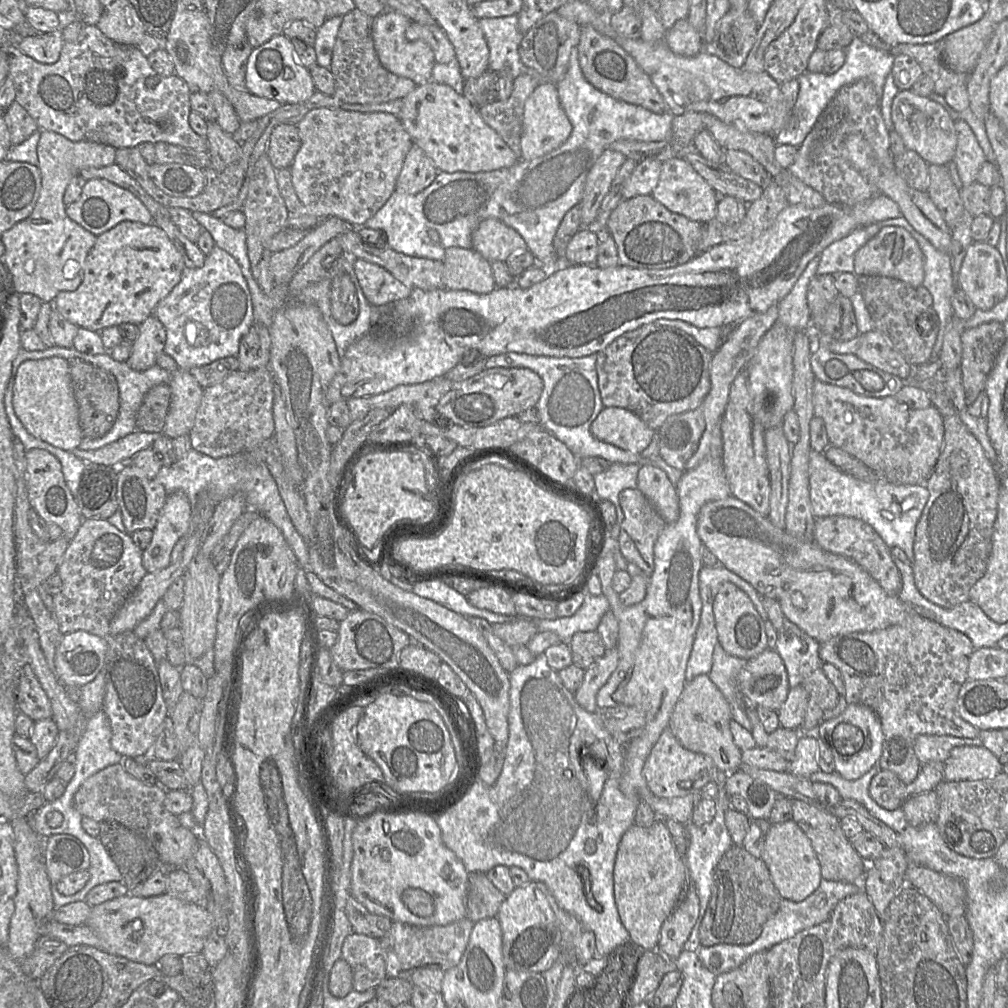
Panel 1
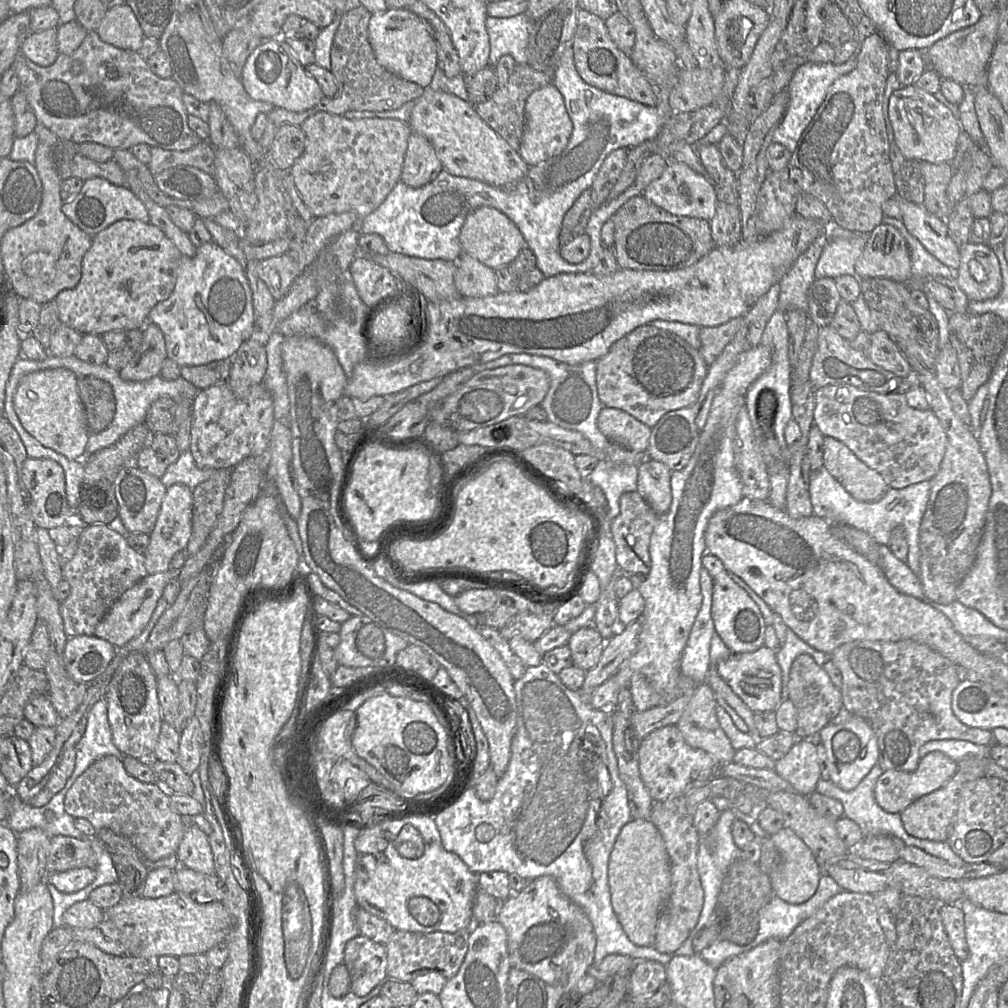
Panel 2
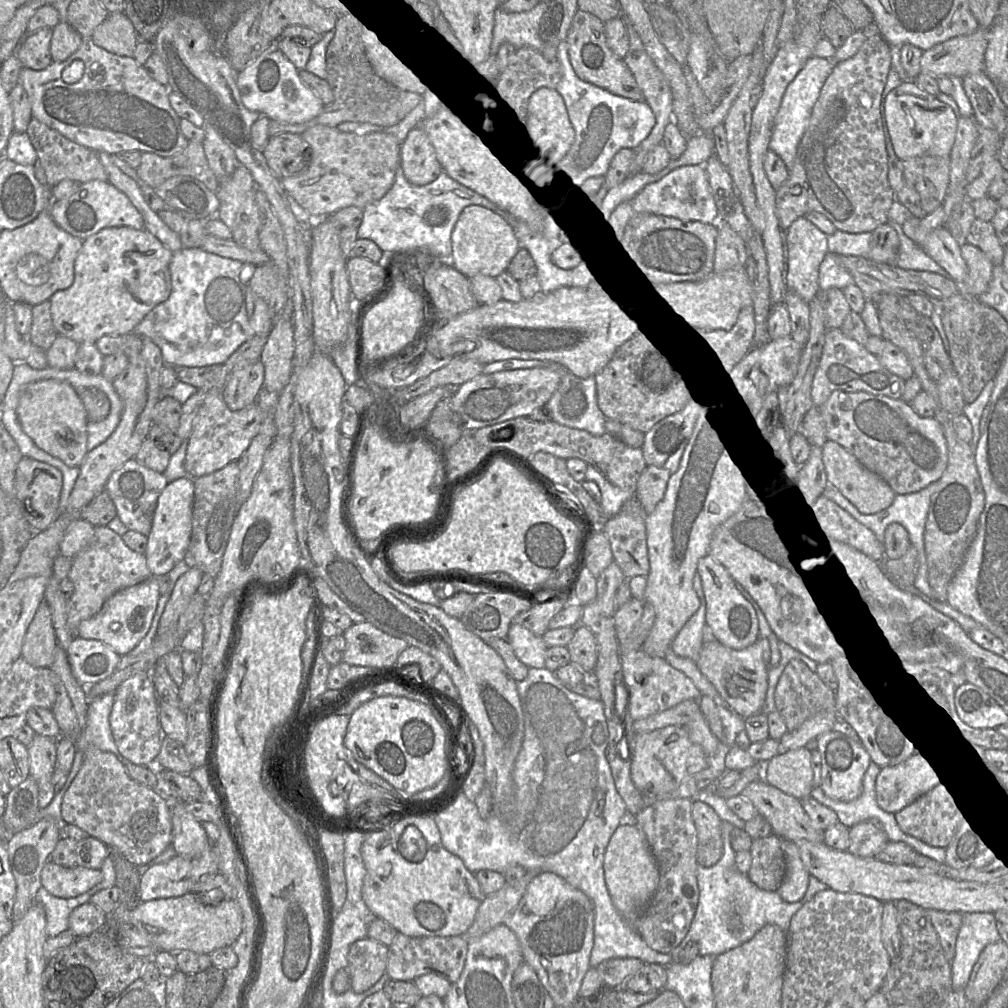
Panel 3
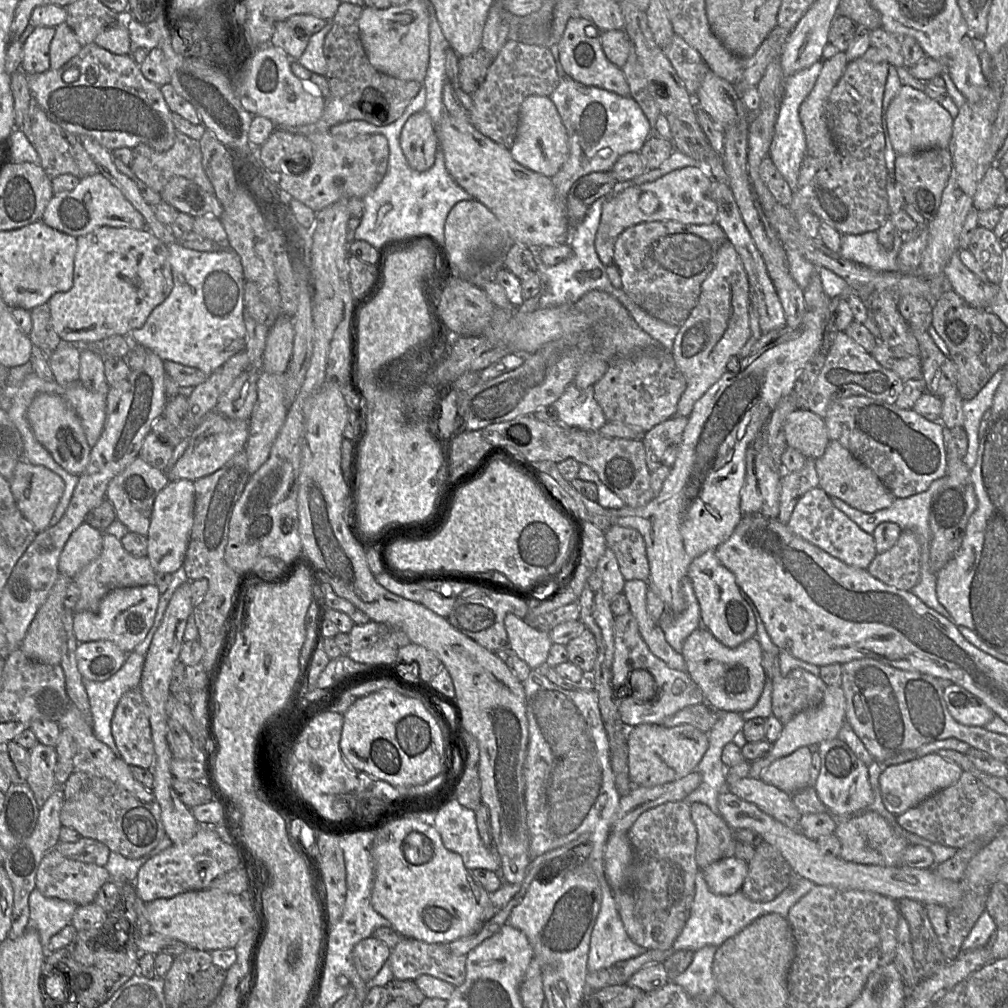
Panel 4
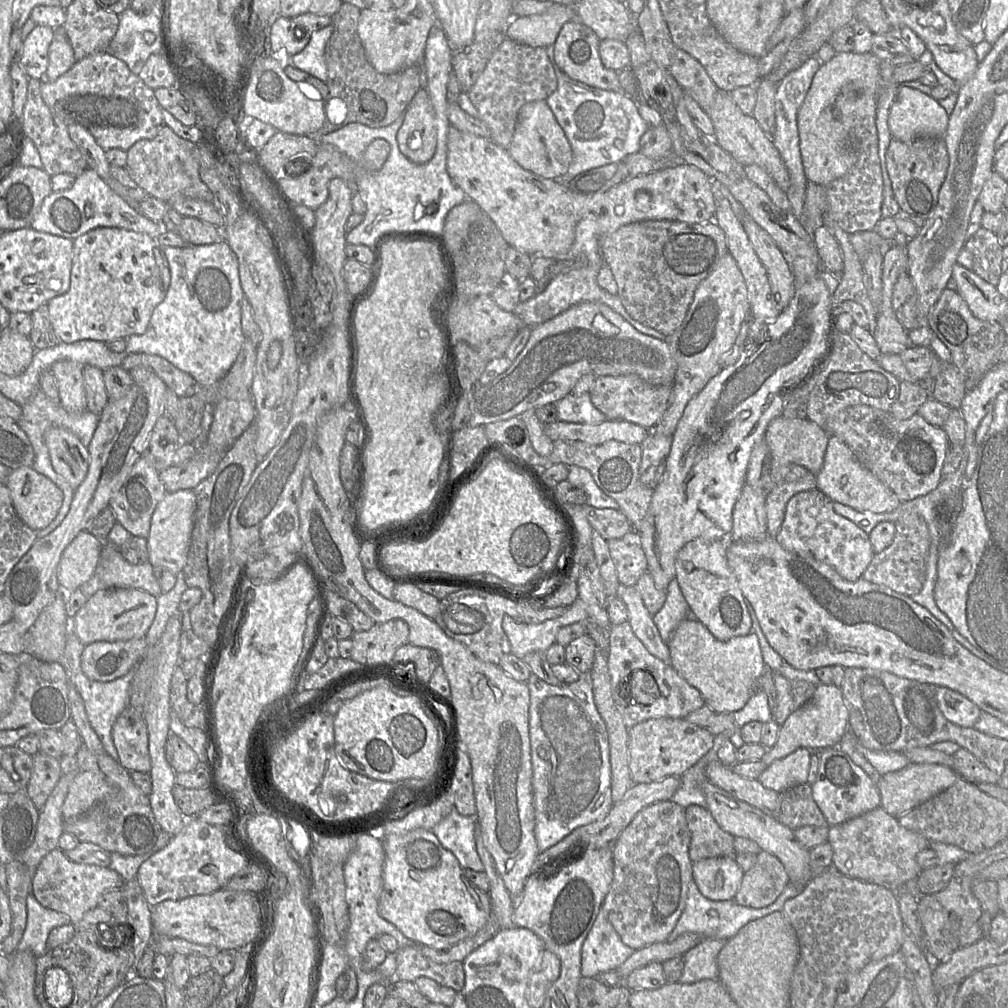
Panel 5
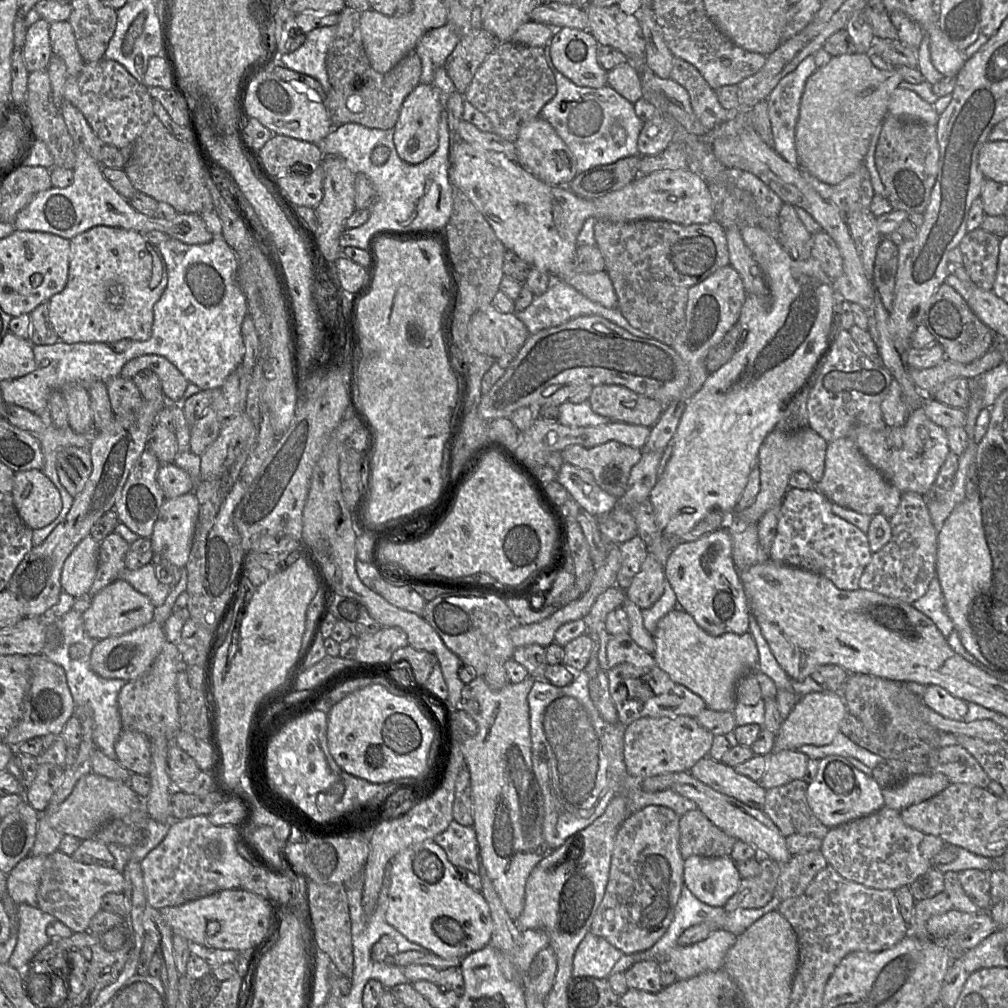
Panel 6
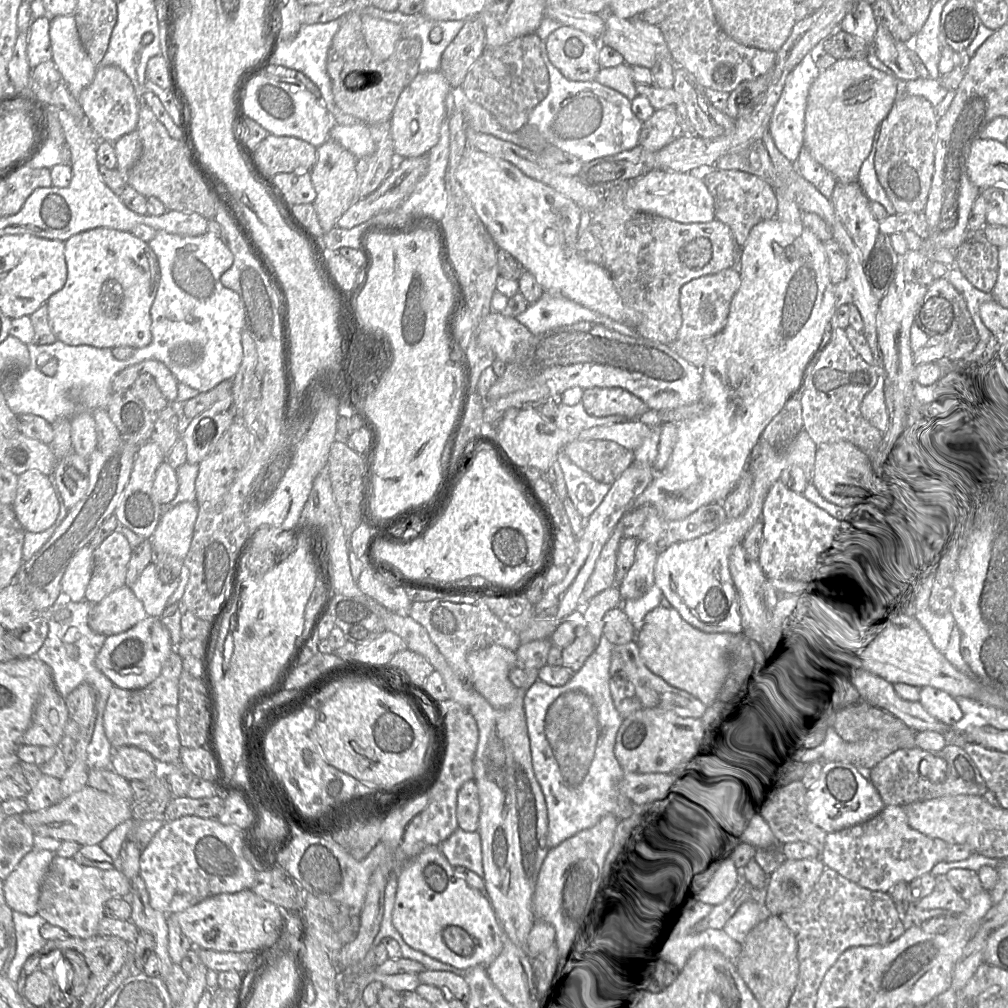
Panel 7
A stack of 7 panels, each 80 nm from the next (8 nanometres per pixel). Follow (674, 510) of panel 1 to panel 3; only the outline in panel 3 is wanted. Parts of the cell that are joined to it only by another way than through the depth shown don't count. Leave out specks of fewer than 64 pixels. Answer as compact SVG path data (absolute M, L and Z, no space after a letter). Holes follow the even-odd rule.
M646 466L638 478L635 498L647 513L663 499L672 473L663 466Z

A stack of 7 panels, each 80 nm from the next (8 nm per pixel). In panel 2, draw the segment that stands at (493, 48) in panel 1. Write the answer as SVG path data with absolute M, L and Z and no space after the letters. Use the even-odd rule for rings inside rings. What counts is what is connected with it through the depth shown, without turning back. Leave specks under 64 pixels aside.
M526 13L508 18L487 17L489 64L494 68L502 56L511 56L515 64L528 63L528 44L533 22Z

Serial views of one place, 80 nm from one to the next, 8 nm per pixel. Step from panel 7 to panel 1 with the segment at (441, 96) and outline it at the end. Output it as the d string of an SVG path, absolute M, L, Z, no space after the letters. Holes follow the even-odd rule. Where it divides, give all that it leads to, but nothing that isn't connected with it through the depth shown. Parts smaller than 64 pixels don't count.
M416 144L407 153L395 190L406 194L417 194L435 180L438 169L434 162Z

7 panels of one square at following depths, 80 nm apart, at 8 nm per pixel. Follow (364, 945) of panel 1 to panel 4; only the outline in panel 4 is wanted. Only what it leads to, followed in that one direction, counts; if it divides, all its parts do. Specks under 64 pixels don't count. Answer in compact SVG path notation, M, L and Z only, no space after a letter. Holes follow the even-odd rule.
M370 936L360 940L352 950L352 962L360 978L368 982L388 960L390 948L379 939Z

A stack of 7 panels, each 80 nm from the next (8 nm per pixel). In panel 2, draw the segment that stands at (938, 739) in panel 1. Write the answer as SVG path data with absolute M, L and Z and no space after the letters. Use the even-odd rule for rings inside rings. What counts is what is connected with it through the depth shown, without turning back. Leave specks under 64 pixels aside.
M932 740L920 747L919 758L923 758L934 751L942 752L956 762L969 757L988 758L990 747L991 746L978 745L965 740Z

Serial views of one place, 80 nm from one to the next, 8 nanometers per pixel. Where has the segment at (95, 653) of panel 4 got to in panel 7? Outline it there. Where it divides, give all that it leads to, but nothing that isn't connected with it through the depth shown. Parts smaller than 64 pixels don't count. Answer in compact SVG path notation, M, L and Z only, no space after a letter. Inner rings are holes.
M147 616L132 628L108 636L98 652L96 667L114 684L122 689L141 689L153 682L174 647L168 630L156 617Z

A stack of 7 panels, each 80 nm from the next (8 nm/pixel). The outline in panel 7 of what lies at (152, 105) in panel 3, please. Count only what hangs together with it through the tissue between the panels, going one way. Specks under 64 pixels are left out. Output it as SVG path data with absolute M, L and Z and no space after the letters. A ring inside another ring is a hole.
M117 66L97 67L92 83L80 93L78 102L102 141L114 143L137 129L140 103L130 78Z

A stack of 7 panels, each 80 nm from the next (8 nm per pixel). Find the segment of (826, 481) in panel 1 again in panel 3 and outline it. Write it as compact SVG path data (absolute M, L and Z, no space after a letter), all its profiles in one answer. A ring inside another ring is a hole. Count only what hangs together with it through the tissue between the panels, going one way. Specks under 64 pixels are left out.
M937 481L929 484L925 488L909 493L909 494L896 494L892 504L877 513L863 514L857 510L833 485L827 483L821 493L832 502L836 503L839 507L850 514L857 522L868 528L873 532L875 537L882 543L883 535L887 526L891 523L901 524L908 532L910 543L916 548L918 552L918 571L914 580L913 586L916 587L921 593L927 597L932 596L932 589L928 581L928 567L924 545L924 531L931 502L931 497L937 489Z

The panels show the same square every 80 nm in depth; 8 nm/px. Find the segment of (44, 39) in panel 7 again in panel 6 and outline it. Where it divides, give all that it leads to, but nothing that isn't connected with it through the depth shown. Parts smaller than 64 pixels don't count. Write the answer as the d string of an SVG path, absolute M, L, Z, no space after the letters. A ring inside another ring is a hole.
M40 18L28 27L22 48L23 59L30 72L46 70L52 56L49 22Z

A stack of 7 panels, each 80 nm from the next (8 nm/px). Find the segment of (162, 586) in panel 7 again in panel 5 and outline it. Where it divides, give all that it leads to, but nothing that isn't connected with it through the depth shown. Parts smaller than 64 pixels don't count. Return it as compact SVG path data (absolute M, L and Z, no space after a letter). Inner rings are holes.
M104 542L93 576L80 589L89 598L99 590L110 588L139 589L156 598L163 594L149 561L140 565L130 564L119 547L112 543L105 545Z

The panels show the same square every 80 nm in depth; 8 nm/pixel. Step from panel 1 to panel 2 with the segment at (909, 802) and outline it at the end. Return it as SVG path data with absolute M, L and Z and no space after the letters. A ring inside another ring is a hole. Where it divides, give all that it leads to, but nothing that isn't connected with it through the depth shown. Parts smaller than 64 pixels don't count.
M958 770L944 786L910 804L900 813L906 832L920 839L947 842L962 787L973 780Z

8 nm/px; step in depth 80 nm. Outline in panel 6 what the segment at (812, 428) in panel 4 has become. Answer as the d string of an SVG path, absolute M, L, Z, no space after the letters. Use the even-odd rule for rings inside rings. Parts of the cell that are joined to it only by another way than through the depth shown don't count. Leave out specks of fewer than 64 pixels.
M809 427L792 433L784 432L778 428L770 431L761 444L757 456L757 466L760 471L758 493L754 502L748 508L735 513L737 519L747 525L757 524L767 510L775 505L780 505L784 494L789 488L789 477L794 472L803 471L807 473L813 480L815 488L824 473L827 443L825 439Z

